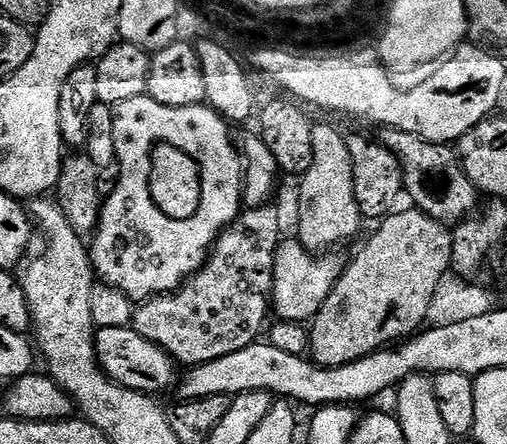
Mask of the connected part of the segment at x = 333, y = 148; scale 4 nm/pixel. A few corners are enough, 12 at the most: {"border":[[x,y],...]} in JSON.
{"border":[[314,125],[296,237],[314,252],[363,219],[346,135]]}

